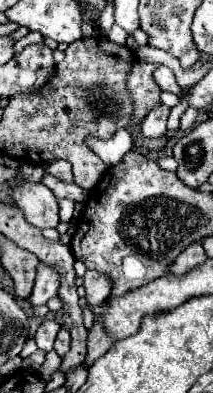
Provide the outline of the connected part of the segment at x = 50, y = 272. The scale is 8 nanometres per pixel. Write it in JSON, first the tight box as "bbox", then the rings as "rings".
{"bbox":[29,262,59,306],"rings":[[[39,262],[37,278],[35,278],[35,286],[29,296],[29,302],[33,306],[45,304],[49,298],[57,296],[57,286],[59,282],[57,282],[57,272],[53,270],[53,266],[45,266],[45,262]]]}

